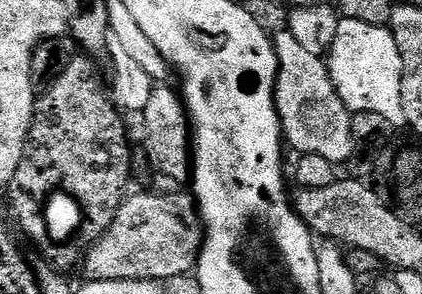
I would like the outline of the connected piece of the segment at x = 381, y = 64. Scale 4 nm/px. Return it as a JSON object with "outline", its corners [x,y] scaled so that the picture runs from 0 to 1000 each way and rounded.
{"outline":[[[801,71],[801,112],[777,180],[782,262],[832,384],[879,381],[917,425],[962,422],[953,371],[953,187],[922,92],[870,75]]]}

